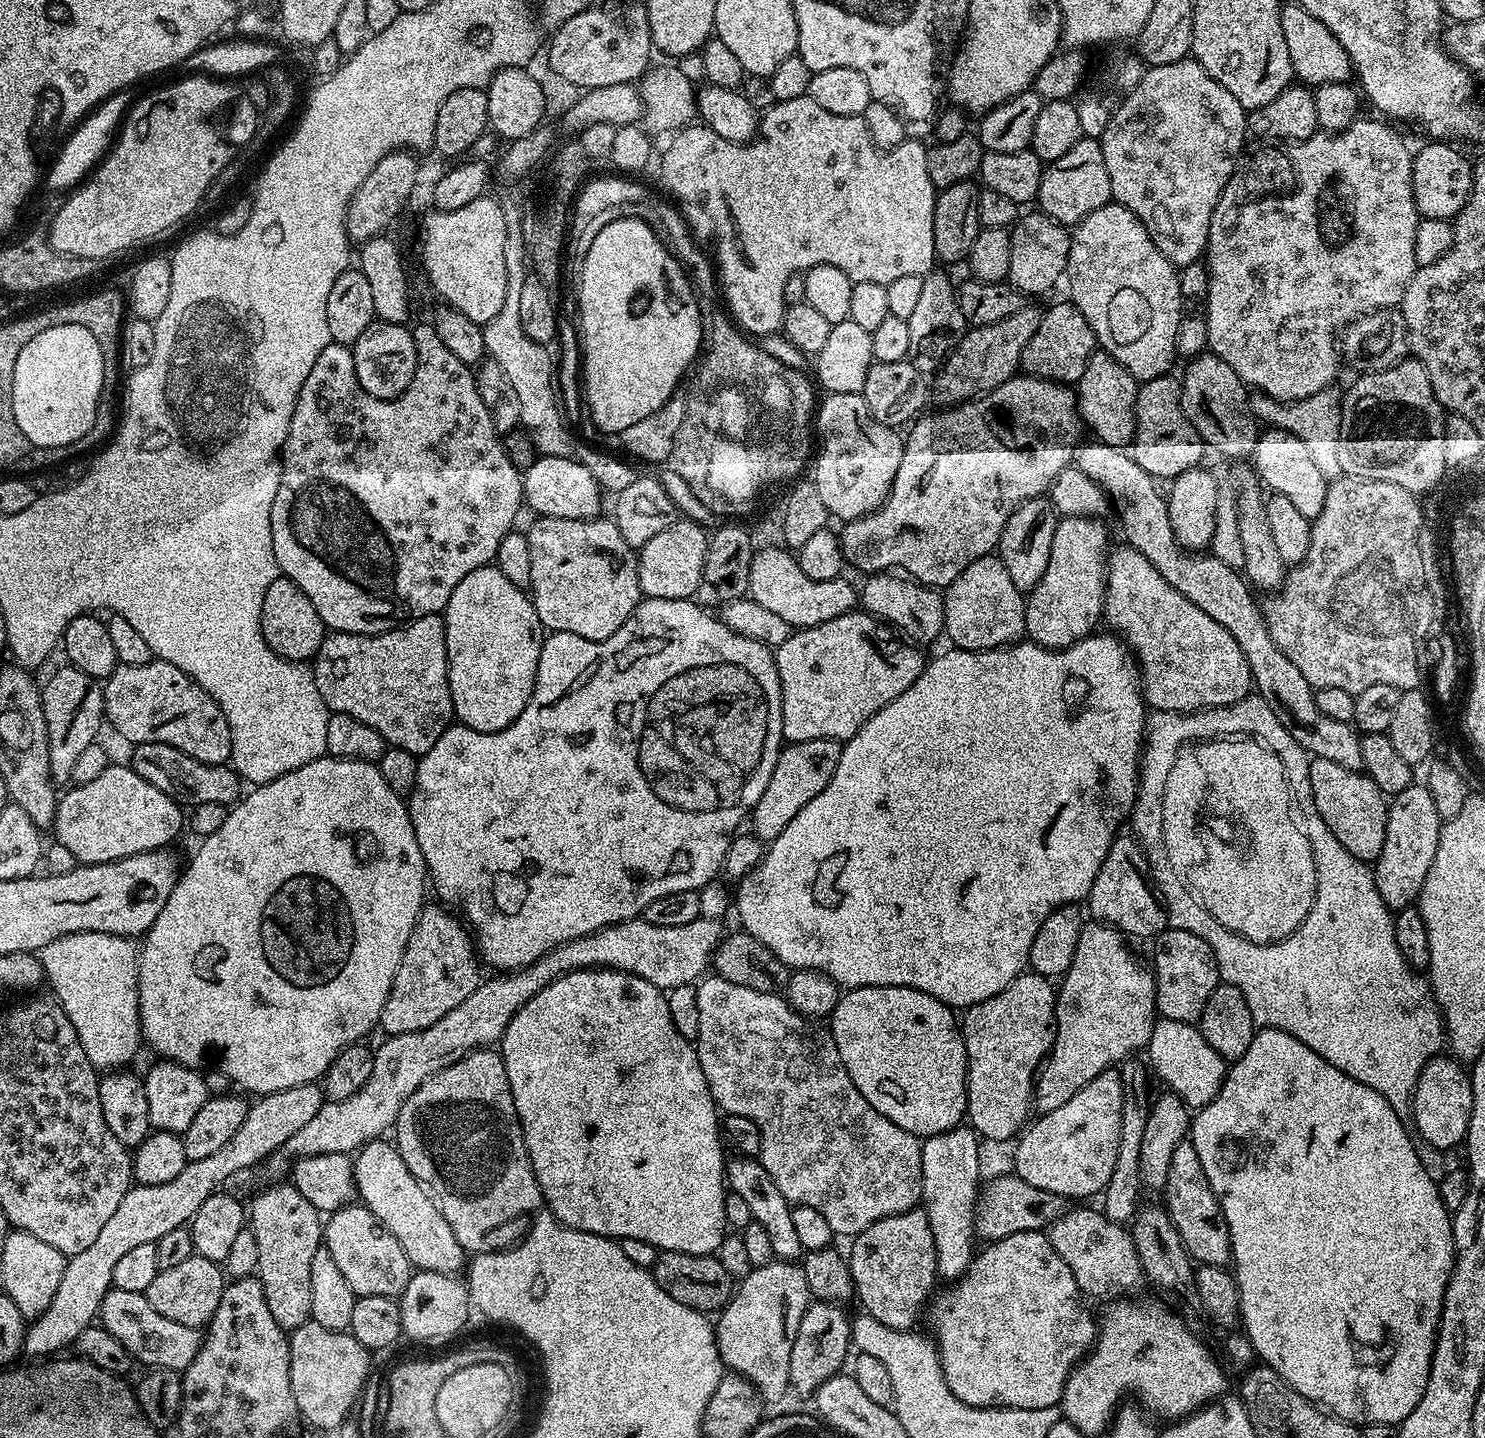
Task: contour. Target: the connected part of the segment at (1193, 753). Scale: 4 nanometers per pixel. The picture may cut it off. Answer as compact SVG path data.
M1217 738L1201 740L1185 747L1174 762L1174 770L1166 778L1166 790L1162 802L1162 830L1164 831L1164 849L1168 855L1168 863L1188 885L1192 895L1199 900L1204 911L1209 912L1226 930L1235 936L1246 938L1252 944L1274 944L1284 940L1291 932L1296 932L1302 922L1310 914L1312 903L1316 897L1316 867L1314 854L1310 850L1310 842L1302 830L1298 830L1296 818L1292 810L1292 799L1288 793L1288 783L1282 762L1265 745L1255 738Z

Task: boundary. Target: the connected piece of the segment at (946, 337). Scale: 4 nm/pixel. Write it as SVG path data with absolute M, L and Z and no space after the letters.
M933 270L924 277L922 294L917 302L914 314L907 320L910 326L910 350L908 359L912 361L917 373L935 373L941 367L948 353L959 344L966 331L966 321L958 306L956 297L958 288L948 276L943 276L940 270Z

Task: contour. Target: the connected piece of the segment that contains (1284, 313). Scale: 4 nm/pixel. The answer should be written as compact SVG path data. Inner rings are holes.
M1357 118L1342 131L1326 132L1317 130L1314 135L1299 141L1300 152L1296 152L1296 164L1300 164L1300 192L1292 200L1280 200L1280 204L1248 204L1236 212L1236 204L1218 204L1210 218L1210 234L1206 249L1208 269L1208 298L1206 319L1208 322L1208 348L1211 355L1222 358L1234 374L1249 389L1257 388L1265 392L1272 402L1291 402L1305 400L1314 394L1333 387L1336 371L1342 368L1342 356L1338 351L1338 333L1345 326L1370 312L1392 310L1404 296L1404 288L1416 273L1417 263L1414 256L1414 234L1421 222L1420 211L1416 209L1416 189L1412 171L1413 149L1404 145L1404 140L1394 132L1383 119L1364 120Z

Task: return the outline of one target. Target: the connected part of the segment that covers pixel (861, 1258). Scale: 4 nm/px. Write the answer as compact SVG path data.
M917 1206L866 1226L851 1244L852 1253L849 1251L846 1259L863 1311L878 1318L882 1326L903 1332L915 1329L920 1307L929 1303L934 1292L932 1283L938 1280L936 1247L923 1207Z

